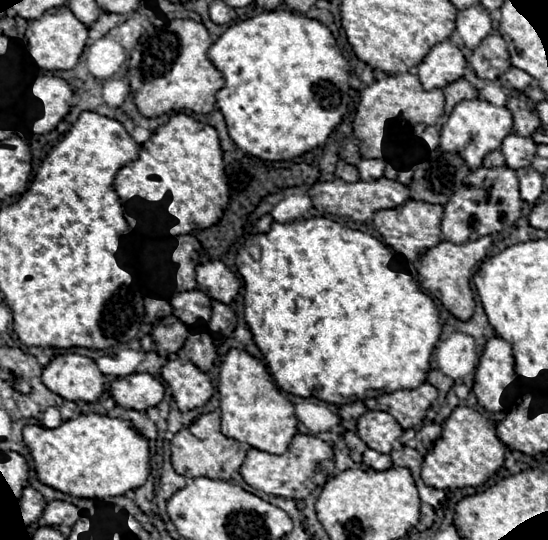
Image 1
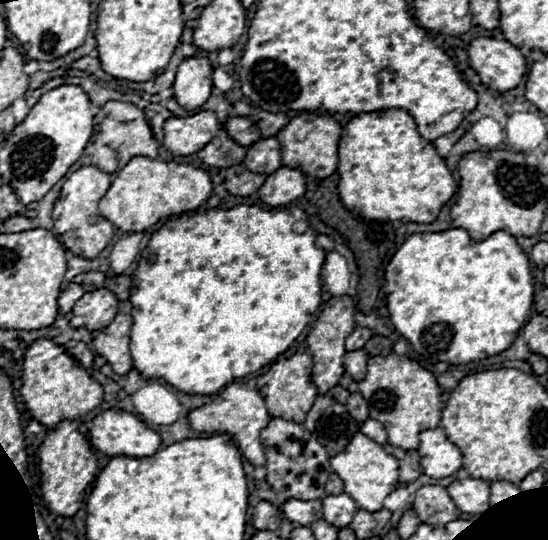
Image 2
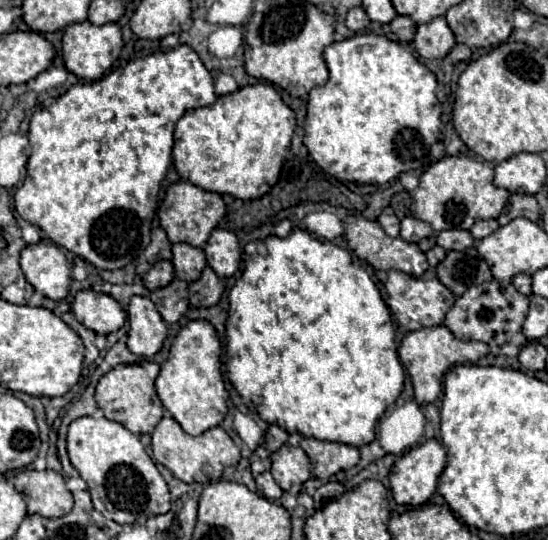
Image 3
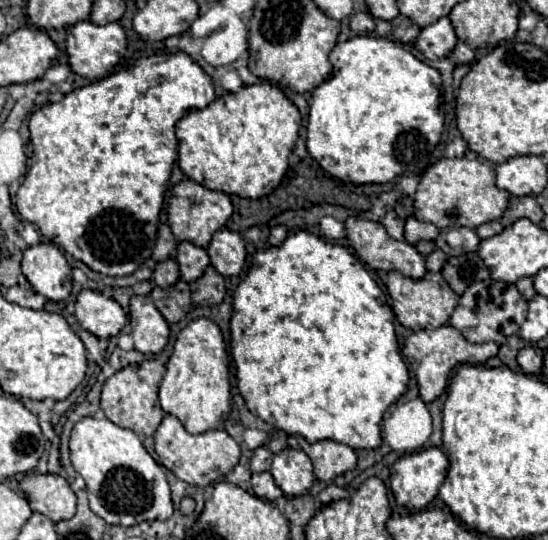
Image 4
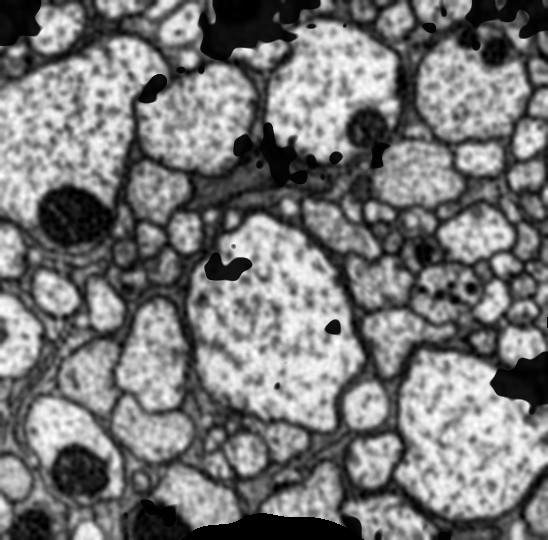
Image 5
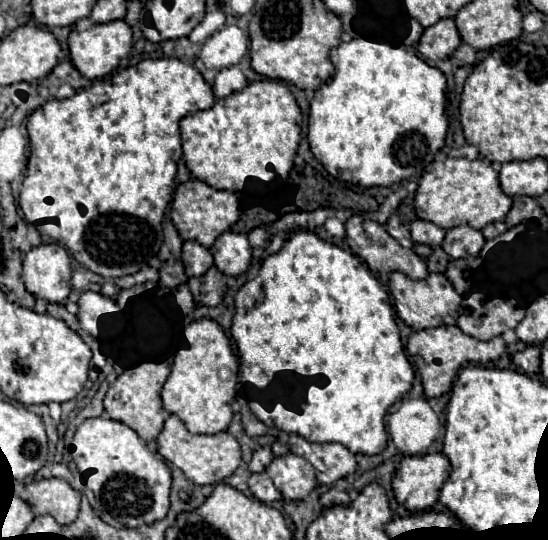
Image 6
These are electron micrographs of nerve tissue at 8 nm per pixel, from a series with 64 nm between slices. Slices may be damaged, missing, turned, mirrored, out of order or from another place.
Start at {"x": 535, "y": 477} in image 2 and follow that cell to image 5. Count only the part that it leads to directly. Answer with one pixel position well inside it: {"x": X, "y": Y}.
{"x": 542, "y": 72}

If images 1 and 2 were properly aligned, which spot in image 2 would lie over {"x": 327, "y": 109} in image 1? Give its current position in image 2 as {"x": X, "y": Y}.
{"x": 423, "y": 333}

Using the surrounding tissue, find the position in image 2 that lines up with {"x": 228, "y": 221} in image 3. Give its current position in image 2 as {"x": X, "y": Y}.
{"x": 314, "y": 185}

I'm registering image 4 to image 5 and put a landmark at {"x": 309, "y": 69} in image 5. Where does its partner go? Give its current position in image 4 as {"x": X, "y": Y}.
{"x": 352, "y": 89}

